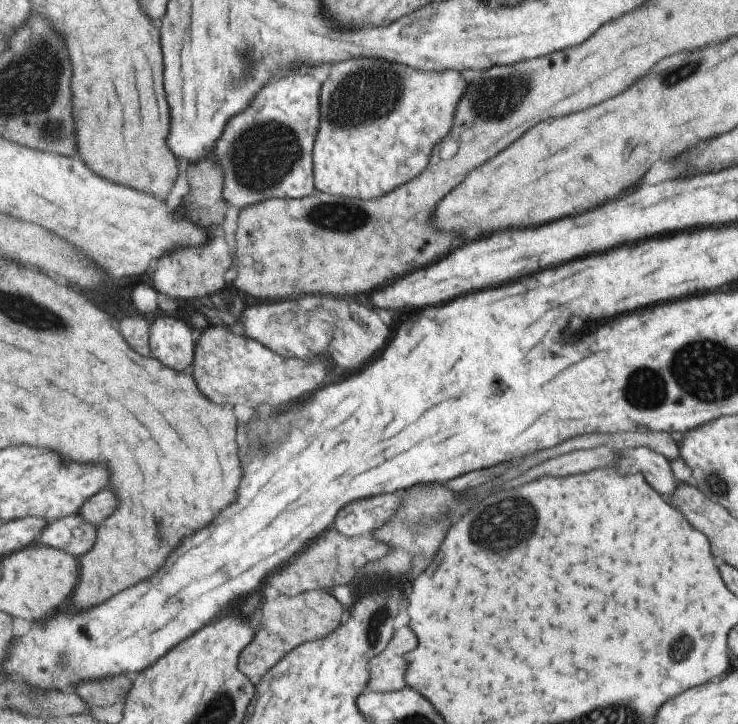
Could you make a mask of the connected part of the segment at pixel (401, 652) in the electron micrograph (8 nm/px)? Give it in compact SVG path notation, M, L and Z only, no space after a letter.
M409 626L397 630L389 648L369 664L373 672L371 688L375 692L399 692L409 686L407 672L413 666L409 656L417 644L417 634Z

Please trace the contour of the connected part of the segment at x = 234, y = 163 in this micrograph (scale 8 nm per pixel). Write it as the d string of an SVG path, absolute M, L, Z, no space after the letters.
M293 74L281 80L273 80L261 96L257 96L257 104L249 108L243 116L229 124L229 132L221 136L221 144L215 148L217 164L225 176L225 200L229 206L237 206L239 212L247 208L255 208L257 204L265 204L267 200L303 200L317 192L315 184L315 144L321 132L321 80L313 74Z

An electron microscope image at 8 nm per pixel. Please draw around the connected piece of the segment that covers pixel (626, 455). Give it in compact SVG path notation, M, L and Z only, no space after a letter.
M649 448L625 450L621 454L621 460L613 466L617 466L621 474L643 474L645 482L661 496L669 496L669 500L679 488L671 470L671 462Z

